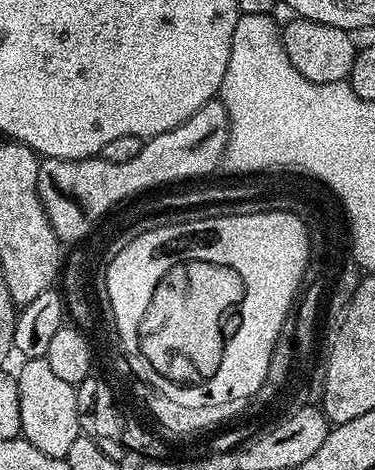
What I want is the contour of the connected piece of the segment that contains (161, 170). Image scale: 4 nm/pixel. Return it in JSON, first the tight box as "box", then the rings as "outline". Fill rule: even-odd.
{"box":[38,99,228,242],"outline":[[[219,99],[208,100],[197,112],[190,118],[186,118],[186,122],[182,122],[174,130],[166,130],[162,134],[144,140],[144,148],[138,150],[138,154],[134,154],[134,158],[130,158],[126,162],[114,162],[103,158],[89,158],[87,160],[53,160],[51,158],[44,158],[40,160],[40,169],[38,170],[38,194],[42,206],[48,215],[48,221],[52,229],[56,231],[56,235],[60,237],[61,241],[68,242],[68,240],[78,240],[80,242],[84,235],[95,226],[96,220],[100,220],[108,211],[111,210],[115,204],[120,204],[123,200],[128,200],[131,196],[136,196],[139,192],[148,192],[151,188],[156,188],[159,184],[172,184],[175,180],[188,180],[191,176],[208,176],[211,172],[215,173],[218,169],[219,162],[223,158],[223,152],[228,145],[228,111],[224,109],[223,103]]]}

